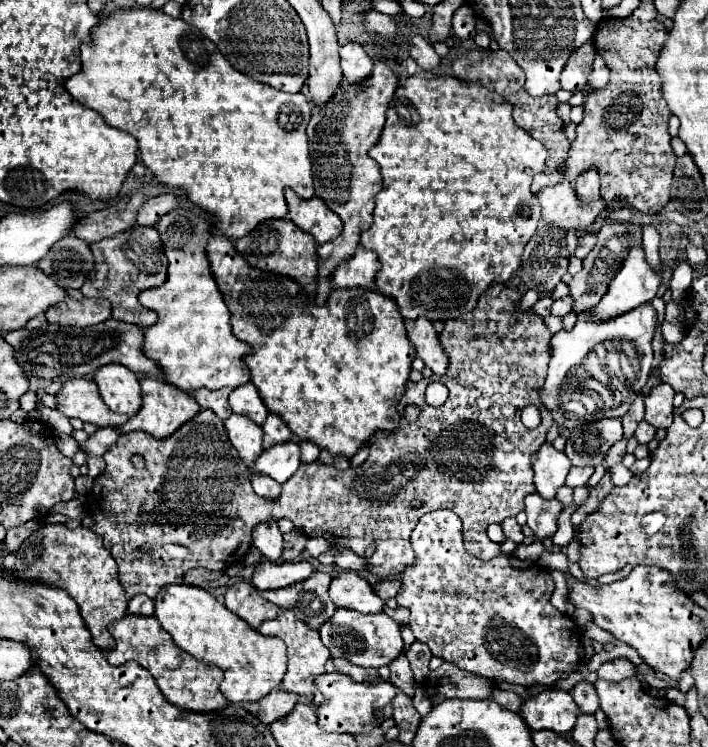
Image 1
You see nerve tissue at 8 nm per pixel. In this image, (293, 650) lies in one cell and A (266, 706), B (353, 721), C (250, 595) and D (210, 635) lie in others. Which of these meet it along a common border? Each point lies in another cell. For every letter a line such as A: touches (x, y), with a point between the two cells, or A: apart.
A: touches (291, 692)
B: touches (319, 690)
C: touches (269, 619)
D: touches (285, 651)

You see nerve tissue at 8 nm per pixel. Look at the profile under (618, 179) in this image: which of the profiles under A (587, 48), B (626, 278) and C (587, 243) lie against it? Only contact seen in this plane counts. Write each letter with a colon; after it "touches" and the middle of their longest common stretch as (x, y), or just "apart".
A: touches (594, 46)
B: apart
C: apart

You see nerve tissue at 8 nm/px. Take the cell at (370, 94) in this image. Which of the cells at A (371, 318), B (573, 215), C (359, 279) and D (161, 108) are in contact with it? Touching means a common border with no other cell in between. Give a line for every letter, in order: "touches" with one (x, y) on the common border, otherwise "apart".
A: touches (325, 300)
B: apart
C: touches (341, 262)
D: touches (309, 150)

